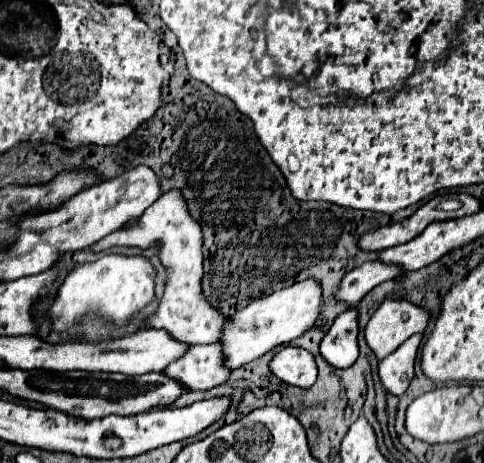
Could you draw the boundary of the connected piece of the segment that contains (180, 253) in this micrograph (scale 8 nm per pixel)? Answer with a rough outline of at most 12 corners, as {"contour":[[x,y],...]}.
{"contour":[[177,188],[91,250],[161,242],[169,280],[147,322],[213,344],[229,322],[203,294],[203,232]]}

